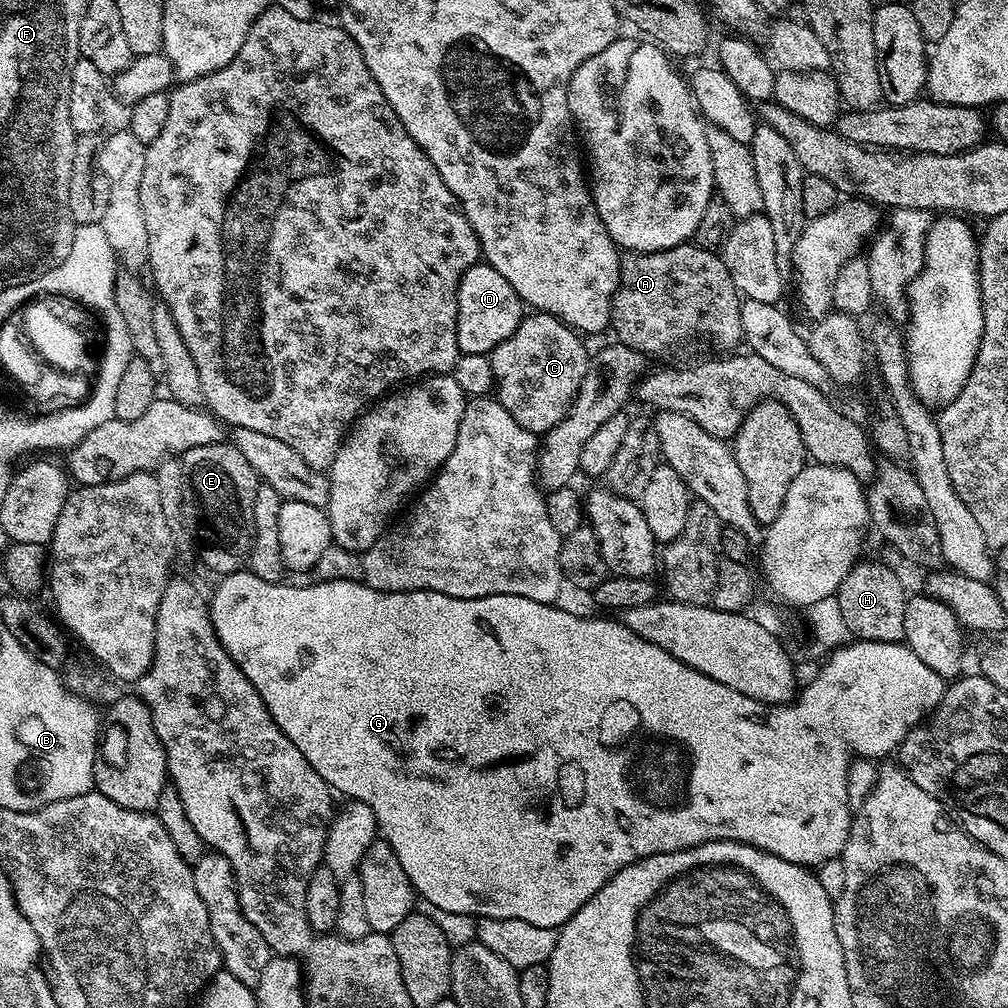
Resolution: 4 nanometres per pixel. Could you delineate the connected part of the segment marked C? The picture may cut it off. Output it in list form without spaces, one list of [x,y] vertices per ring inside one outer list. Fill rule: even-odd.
[[[533,311],[524,321],[491,352],[494,370],[495,399],[526,430],[543,434],[555,426],[568,413],[578,390],[586,367],[584,344],[573,329],[563,320],[549,312]]]

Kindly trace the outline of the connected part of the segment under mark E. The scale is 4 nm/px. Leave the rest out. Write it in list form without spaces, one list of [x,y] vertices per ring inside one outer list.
[[[230,442],[194,446],[179,457],[184,479],[185,505],[183,515],[192,519],[192,540],[196,543],[196,556],[212,572],[227,574],[239,572],[249,563],[252,555],[252,523],[254,522],[254,494],[258,477],[250,462],[242,458],[239,448]]]

